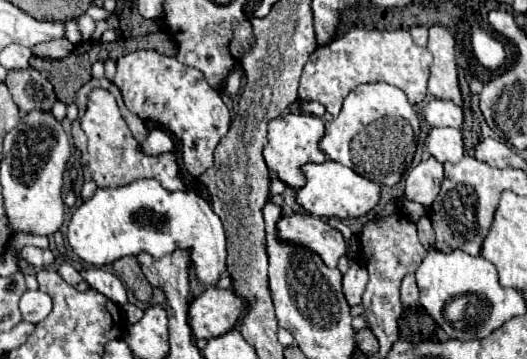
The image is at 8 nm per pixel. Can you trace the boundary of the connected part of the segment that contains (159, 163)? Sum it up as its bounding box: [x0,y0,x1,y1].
[81,89,185,191]

